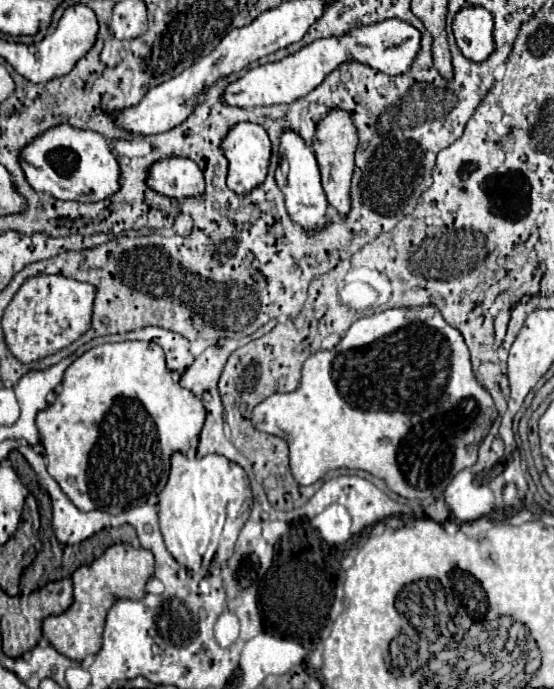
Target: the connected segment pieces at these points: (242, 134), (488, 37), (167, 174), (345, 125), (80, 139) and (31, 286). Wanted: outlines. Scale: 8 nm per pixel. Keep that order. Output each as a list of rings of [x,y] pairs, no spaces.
[[[240,122],[240,124],[232,126],[226,132],[226,136],[220,144],[220,150],[228,160],[228,186],[232,190],[238,190],[238,194],[244,194],[244,192],[250,192],[252,188],[256,188],[258,184],[264,182],[266,170],[270,164],[272,148],[270,148],[270,138],[260,124]]]
[[[482,6],[460,8],[452,22],[452,32],[462,54],[474,62],[486,60],[494,50],[492,14]]]
[[[170,156],[156,160],[148,168],[146,186],[160,196],[190,198],[204,192],[204,176],[196,162],[184,156]]]
[[[332,108],[318,124],[316,124],[316,134],[312,138],[312,150],[320,166],[322,174],[322,188],[326,192],[328,202],[340,212],[340,216],[348,214],[350,208],[350,178],[354,170],[354,150],[358,144],[358,134],[352,118],[348,112],[340,108]]]
[[[70,124],[52,126],[26,144],[18,158],[28,184],[36,192],[46,192],[60,200],[98,202],[120,188],[118,162],[112,156],[108,142],[92,130],[80,130]]]
[[[36,276],[26,280],[14,300],[8,304],[2,328],[8,350],[20,362],[34,362],[48,354],[54,354],[74,340],[78,340],[90,328],[94,302],[94,288],[84,282],[76,282],[64,276]]]

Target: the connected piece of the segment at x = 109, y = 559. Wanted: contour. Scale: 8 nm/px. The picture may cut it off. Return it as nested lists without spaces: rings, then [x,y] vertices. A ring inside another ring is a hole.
[[[114,544],[92,564],[80,566],[72,574],[74,602],[60,616],[48,616],[42,632],[48,642],[70,660],[82,662],[86,656],[94,656],[102,646],[102,630],[106,612],[120,598],[140,600],[146,594],[146,582],[154,572],[154,556],[150,550],[134,548],[132,544]]]

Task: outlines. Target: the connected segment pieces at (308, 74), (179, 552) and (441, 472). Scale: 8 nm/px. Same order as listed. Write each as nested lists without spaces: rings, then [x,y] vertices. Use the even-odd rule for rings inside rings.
[[[384,20],[370,26],[360,26],[344,36],[332,36],[324,40],[316,40],[308,46],[304,46],[300,52],[290,54],[284,60],[262,64],[252,70],[248,70],[242,78],[230,82],[222,94],[222,104],[238,106],[238,108],[252,108],[252,106],[272,106],[272,104],[284,104],[298,98],[304,98],[310,90],[314,90],[332,70],[336,70],[340,64],[358,60],[360,64],[366,64],[378,72],[396,76],[400,72],[408,70],[408,64],[416,58],[416,52],[420,48],[420,32],[412,28],[410,24],[404,24],[402,20]]]
[[[174,452],[168,482],[158,494],[158,500],[160,530],[166,548],[178,564],[192,570],[202,568],[202,558],[214,536],[216,524],[220,524],[220,518],[228,518],[228,524],[232,524],[230,542],[236,543],[244,522],[250,516],[248,506],[252,504],[252,490],[244,468],[220,454],[208,454],[204,458],[186,458],[184,454]]]
[[[418,306],[418,308],[400,308],[398,312],[386,310],[386,312],[364,316],[360,320],[356,320],[332,350],[326,350],[326,352],[320,350],[304,362],[300,388],[296,388],[294,392],[286,392],[286,394],[272,394],[264,402],[260,402],[252,412],[252,424],[260,432],[280,436],[288,442],[288,446],[290,446],[290,468],[292,468],[294,480],[298,484],[314,484],[328,470],[350,468],[350,470],[366,470],[372,476],[382,478],[392,492],[396,492],[408,500],[426,500],[430,496],[438,498],[462,468],[476,464],[478,446],[480,446],[482,438],[488,434],[488,430],[492,426],[492,418],[496,418],[496,416],[498,416],[498,412],[494,408],[492,396],[478,384],[478,380],[472,372],[470,352],[468,352],[468,346],[464,344],[462,334],[444,322],[438,308]]]

